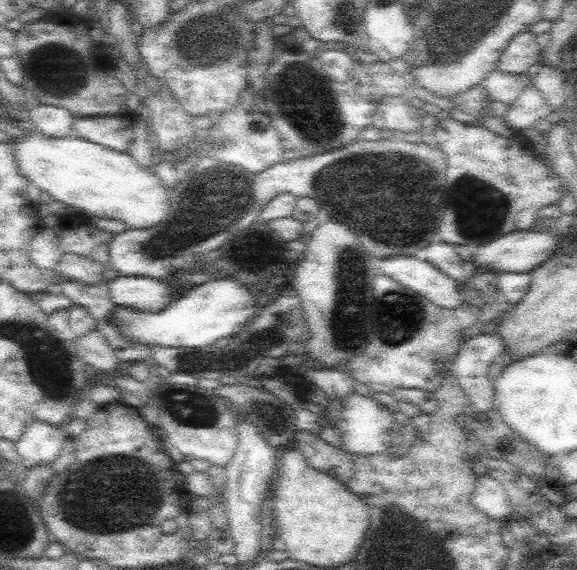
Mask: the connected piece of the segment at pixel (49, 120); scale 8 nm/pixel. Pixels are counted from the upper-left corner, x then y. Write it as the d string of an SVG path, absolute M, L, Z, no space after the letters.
M39 104L30 111L33 129L49 137L63 137L73 134L75 118L65 107Z

